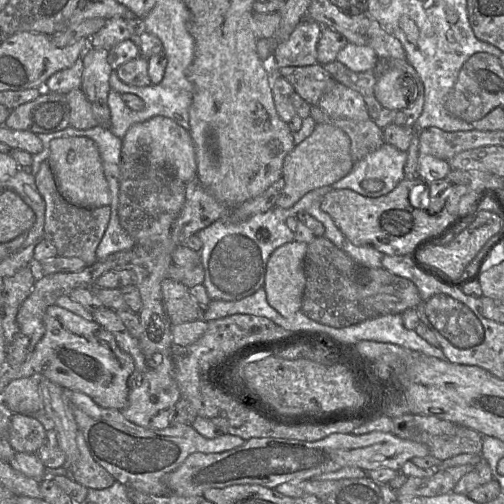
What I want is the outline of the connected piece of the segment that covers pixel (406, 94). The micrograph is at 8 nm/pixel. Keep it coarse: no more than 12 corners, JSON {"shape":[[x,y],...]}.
{"shape":[[392,69],[374,94],[383,107],[400,110],[416,100],[409,74]]}

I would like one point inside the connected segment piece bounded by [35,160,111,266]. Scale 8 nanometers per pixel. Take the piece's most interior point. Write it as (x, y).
(75, 231)

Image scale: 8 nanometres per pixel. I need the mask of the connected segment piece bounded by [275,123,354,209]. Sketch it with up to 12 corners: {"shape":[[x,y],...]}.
{"shape":[[318,123],[282,168],[275,206],[331,186],[353,166],[348,135]]}

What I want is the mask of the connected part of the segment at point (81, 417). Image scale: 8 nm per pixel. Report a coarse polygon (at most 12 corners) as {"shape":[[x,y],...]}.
{"shape":[[64,389],[94,460],[155,496],[193,453],[242,446],[193,426],[150,430]]}

